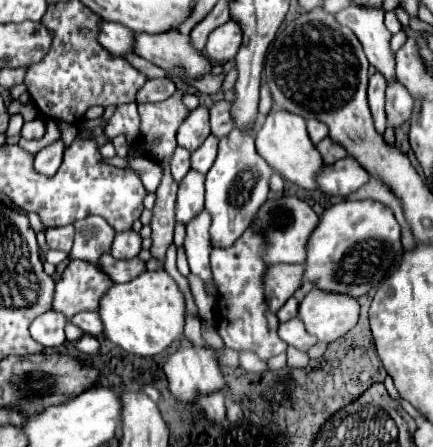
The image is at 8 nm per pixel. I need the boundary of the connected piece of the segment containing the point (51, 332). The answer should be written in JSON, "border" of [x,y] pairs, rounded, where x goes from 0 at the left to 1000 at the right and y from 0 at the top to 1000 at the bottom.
{"border":[[[106,696],[92,709],[83,709],[69,727],[69,749],[79,763],[88,763],[102,776],[139,776],[148,772],[148,727],[152,709],[134,696]]]}

